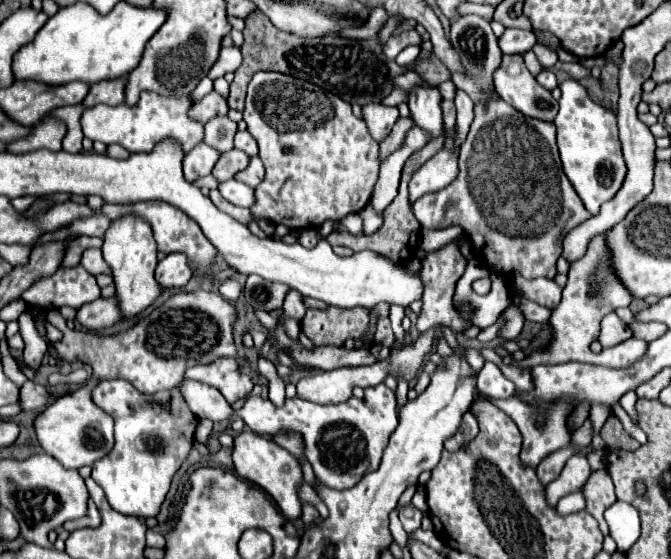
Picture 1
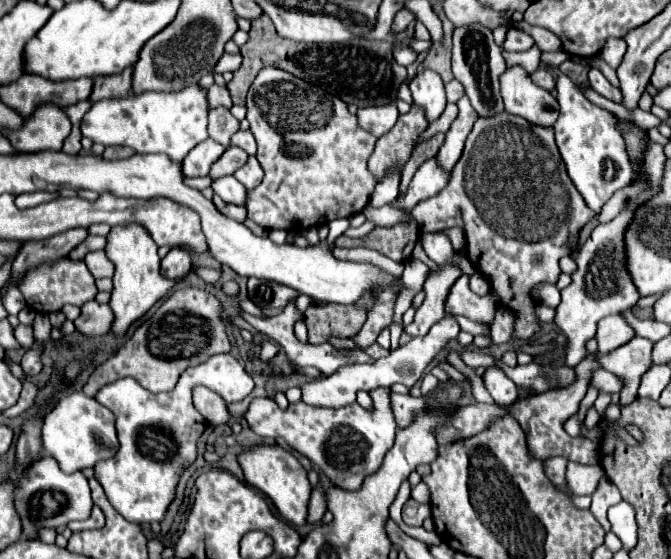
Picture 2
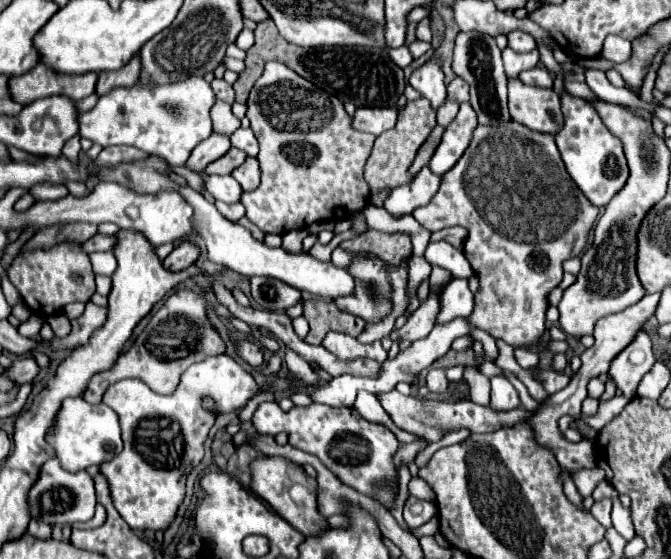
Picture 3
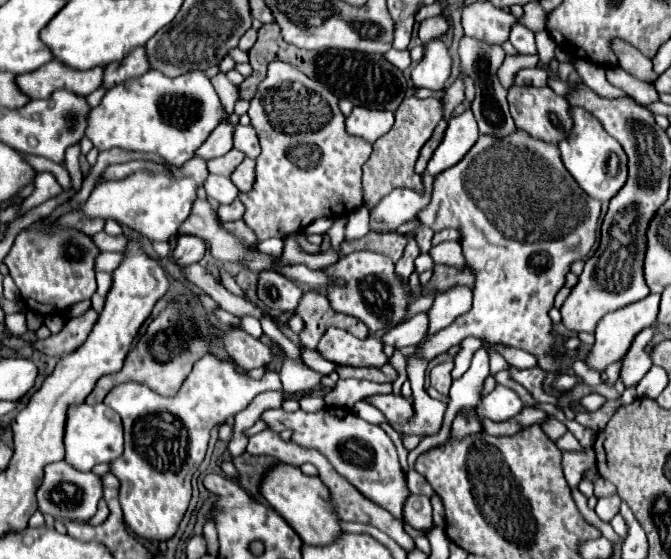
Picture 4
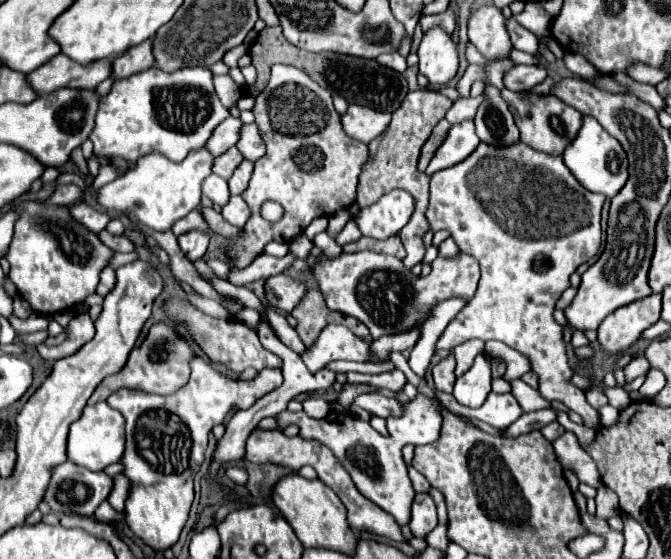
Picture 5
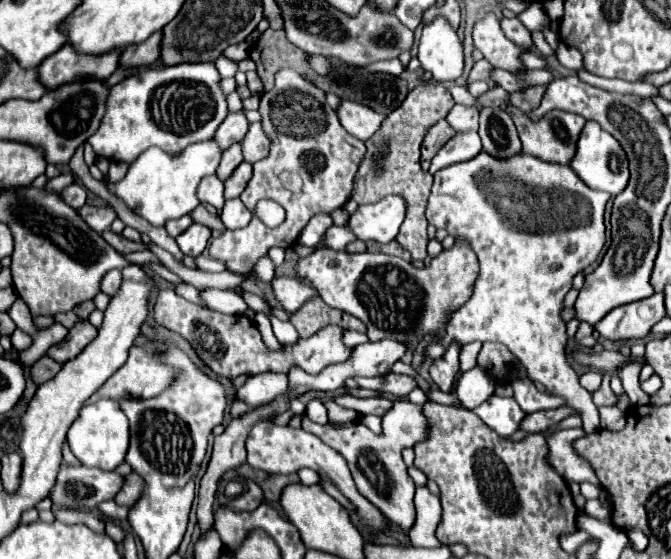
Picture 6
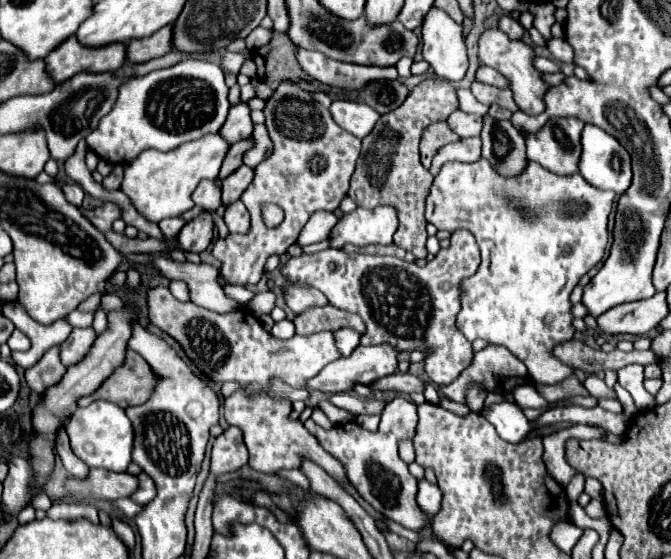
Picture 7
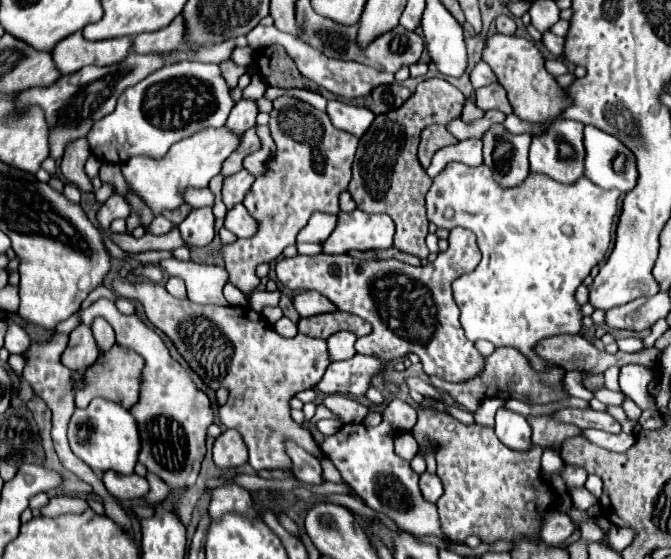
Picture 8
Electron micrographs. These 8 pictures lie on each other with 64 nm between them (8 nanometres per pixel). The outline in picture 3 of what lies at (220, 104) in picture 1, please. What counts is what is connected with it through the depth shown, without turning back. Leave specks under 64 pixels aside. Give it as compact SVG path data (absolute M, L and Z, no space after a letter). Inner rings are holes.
M214 80L210 86L212 86L214 94L216 94L216 100L234 104L234 90L232 90L232 86L230 86L228 82L224 82L224 80Z

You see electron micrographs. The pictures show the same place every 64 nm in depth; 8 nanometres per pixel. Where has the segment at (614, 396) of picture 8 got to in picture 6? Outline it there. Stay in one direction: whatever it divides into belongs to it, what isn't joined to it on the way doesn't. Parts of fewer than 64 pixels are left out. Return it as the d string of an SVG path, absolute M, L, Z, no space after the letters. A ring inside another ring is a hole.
M590 370L580 376L580 386L584 386L588 392L594 392L600 386L600 380L602 380L602 374L596 370Z

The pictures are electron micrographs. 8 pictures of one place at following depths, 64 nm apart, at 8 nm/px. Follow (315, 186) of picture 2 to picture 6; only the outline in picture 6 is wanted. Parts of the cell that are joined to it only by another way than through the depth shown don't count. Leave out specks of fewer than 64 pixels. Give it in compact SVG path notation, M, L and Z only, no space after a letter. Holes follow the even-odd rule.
M282 68L280 72L276 72L274 88L262 94L258 112L262 116L264 134L268 134L268 138L270 138L270 154L264 160L254 164L254 174L252 174L246 190L240 194L240 200L246 204L248 210L254 212L258 200L270 198L270 200L278 202L280 206L284 206L286 220L278 228L268 228L254 216L246 228L226 230L226 232L222 232L222 236L218 240L214 240L210 244L210 254L214 258L222 260L228 270L242 274L242 276L248 276L252 272L252 266L256 264L256 260L266 256L266 252L272 246L288 248L288 246L296 244L302 228L308 224L308 220L314 214L330 214L334 210L342 208L346 204L346 200L352 196L354 176L356 176L360 160L364 160L364 152L366 152L364 142L356 140L342 128L336 112L326 104L326 92L322 92L318 86L308 82L304 76L300 76L298 72L292 72L288 68Z

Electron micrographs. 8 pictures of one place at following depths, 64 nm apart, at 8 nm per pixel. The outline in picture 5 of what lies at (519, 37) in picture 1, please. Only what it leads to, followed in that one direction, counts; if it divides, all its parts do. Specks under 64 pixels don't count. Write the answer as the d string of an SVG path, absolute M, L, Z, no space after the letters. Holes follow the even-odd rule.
M510 18L506 26L508 26L508 34L510 34L514 48L528 52L528 54L538 54L538 38L530 30L520 26L514 18Z

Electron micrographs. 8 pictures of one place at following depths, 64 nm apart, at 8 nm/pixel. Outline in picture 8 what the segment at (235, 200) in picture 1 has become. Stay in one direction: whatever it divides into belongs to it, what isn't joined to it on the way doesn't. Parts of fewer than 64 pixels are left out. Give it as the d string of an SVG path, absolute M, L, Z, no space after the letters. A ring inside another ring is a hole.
M188 188L184 194L186 204L194 206L194 208L204 208L204 206L214 206L214 194L210 192L210 188Z

